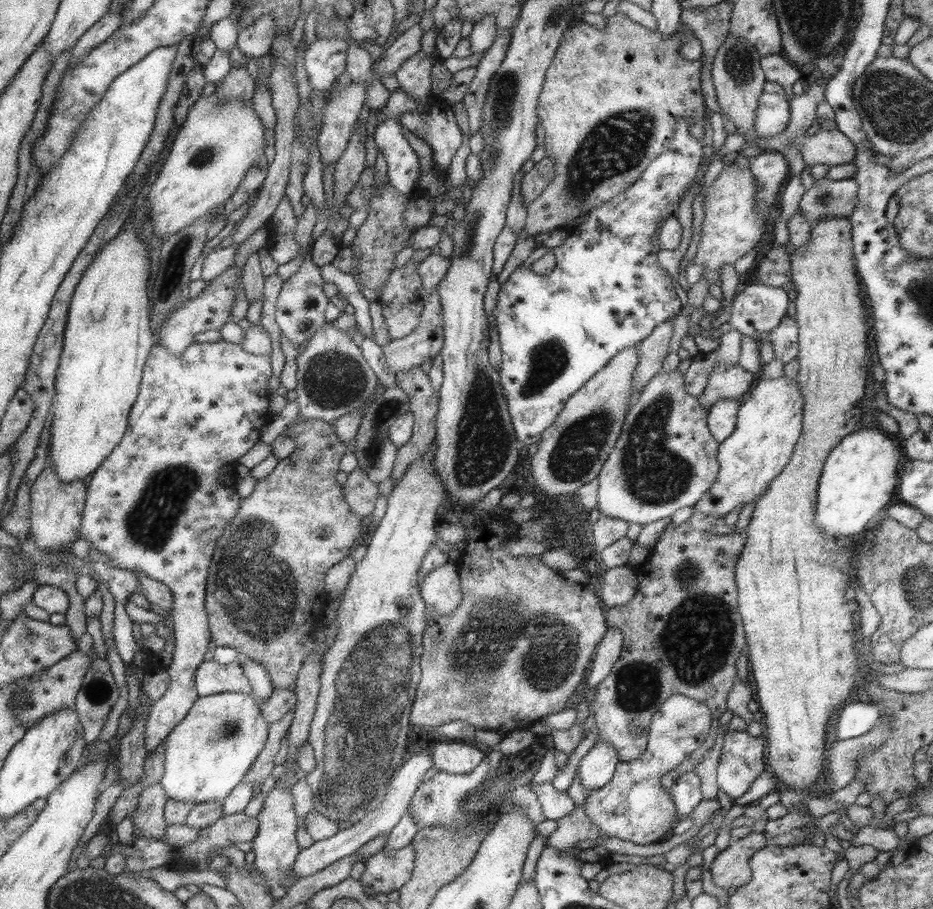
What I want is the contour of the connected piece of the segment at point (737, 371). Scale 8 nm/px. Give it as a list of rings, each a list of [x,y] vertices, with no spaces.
[[[717,361],[709,371],[705,389],[697,396],[699,405],[709,411],[717,400],[729,399],[741,404],[757,378],[758,376],[735,363]]]

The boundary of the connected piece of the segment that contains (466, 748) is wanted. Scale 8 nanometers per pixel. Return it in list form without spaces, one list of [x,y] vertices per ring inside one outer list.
[[[438,738],[430,744],[430,756],[434,769],[447,774],[471,773],[483,760],[481,750],[453,739]]]

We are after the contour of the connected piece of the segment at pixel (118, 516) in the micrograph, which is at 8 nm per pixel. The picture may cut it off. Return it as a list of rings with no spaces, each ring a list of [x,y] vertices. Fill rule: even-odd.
[[[223,340],[213,343],[205,342],[203,344],[193,342],[189,344],[188,348],[185,348],[181,357],[173,357],[169,355],[169,352],[166,352],[165,348],[154,345],[143,365],[140,388],[133,407],[130,409],[125,432],[121,436],[119,444],[101,460],[101,464],[91,473],[91,479],[86,487],[83,515],[81,515],[79,527],[81,538],[89,542],[91,549],[105,554],[105,557],[109,557],[111,562],[115,562],[117,569],[141,572],[147,578],[153,578],[153,580],[165,584],[169,588],[171,595],[173,595],[173,604],[171,604],[171,608],[168,611],[168,616],[171,620],[174,650],[171,663],[165,666],[167,674],[169,674],[169,685],[167,685],[165,693],[155,703],[151,703],[151,707],[149,707],[149,714],[147,714],[147,719],[145,719],[144,748],[146,752],[155,750],[157,744],[164,740],[169,731],[185,718],[186,712],[198,697],[195,690],[195,671],[201,664],[201,661],[203,661],[203,654],[207,652],[211,643],[204,600],[207,570],[211,557],[214,554],[217,537],[221,536],[225,524],[229,524],[229,520],[233,520],[233,516],[235,516],[235,512],[239,508],[239,502],[241,502],[241,499],[235,493],[235,465],[237,460],[259,441],[259,432],[271,420],[268,412],[269,393],[266,387],[270,377],[271,360],[269,355],[251,355],[245,352],[240,345],[230,344]]]

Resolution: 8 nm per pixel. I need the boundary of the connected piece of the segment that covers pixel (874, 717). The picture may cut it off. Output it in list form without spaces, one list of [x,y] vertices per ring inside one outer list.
[[[850,702],[840,707],[839,717],[835,723],[835,740],[855,738],[867,732],[881,718],[880,707],[873,702]]]

